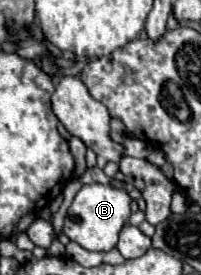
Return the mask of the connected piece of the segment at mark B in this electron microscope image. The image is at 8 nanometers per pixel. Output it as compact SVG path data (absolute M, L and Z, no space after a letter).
M82 185L82 189L76 193L68 217L64 221L62 231L68 235L70 241L76 241L80 247L88 251L110 251L118 243L118 233L124 227L124 223L130 217L130 195L114 185Z

